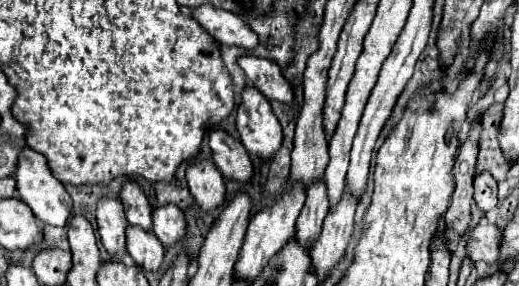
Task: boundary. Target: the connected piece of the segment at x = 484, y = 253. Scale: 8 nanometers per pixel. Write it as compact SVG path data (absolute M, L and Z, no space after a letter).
M483 217L479 221L479 225L473 229L471 239L469 239L469 247L467 247L467 255L473 261L485 261L487 265L495 265L499 261L499 251L501 251L501 229L493 223L487 223L487 219Z

